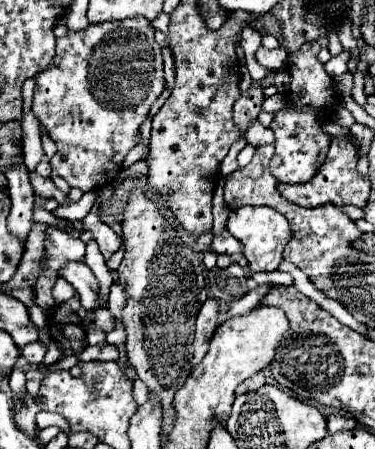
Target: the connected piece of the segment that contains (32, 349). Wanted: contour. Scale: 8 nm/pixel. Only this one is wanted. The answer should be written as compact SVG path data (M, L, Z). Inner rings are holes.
M32 342L32 344L24 346L20 354L22 354L30 364L40 364L42 358L44 358L44 354L46 354L46 348L44 348L44 344L40 344L40 342Z

